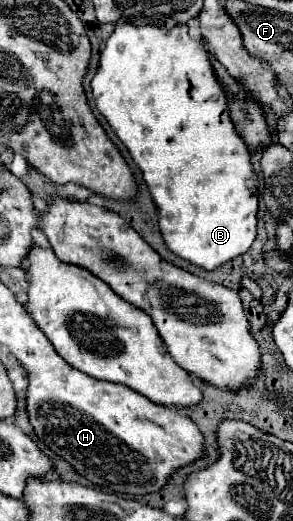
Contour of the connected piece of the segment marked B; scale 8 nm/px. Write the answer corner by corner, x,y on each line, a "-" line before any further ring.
117,24
113,34
107,38
107,46
101,50
99,68
91,80
91,88
97,110
125,144
143,174
157,206
159,228
167,248
175,256
205,270
215,270
245,254
255,240
257,196
251,188
257,180
251,170
249,152
243,140
233,132
231,118
227,116
225,94
221,84
215,80
207,52
201,42
187,34
187,26
183,24
167,30
159,26

